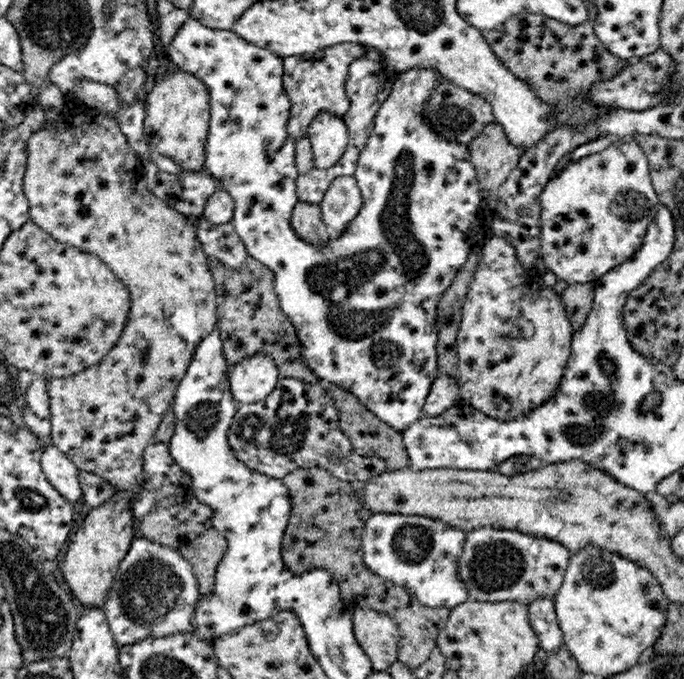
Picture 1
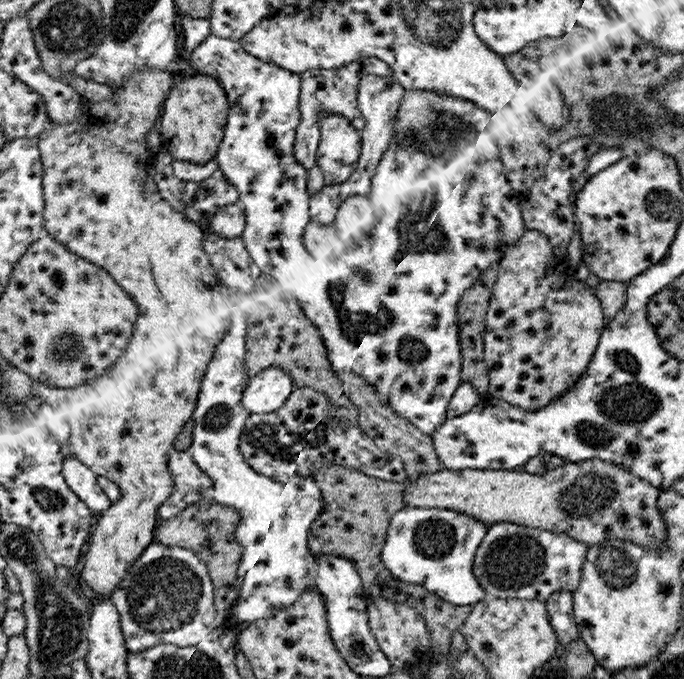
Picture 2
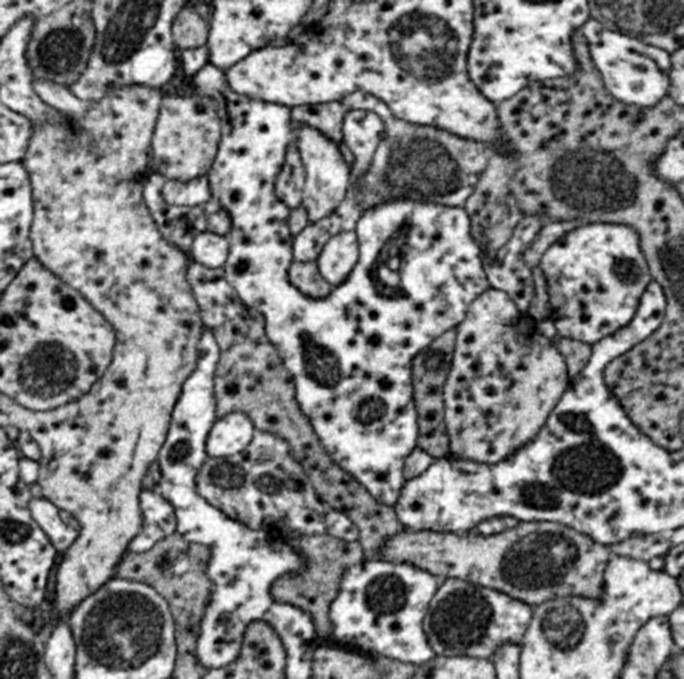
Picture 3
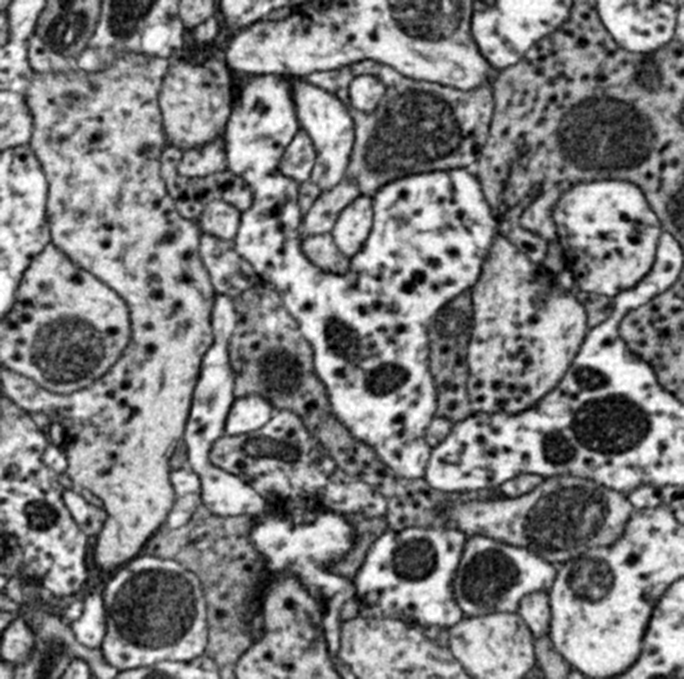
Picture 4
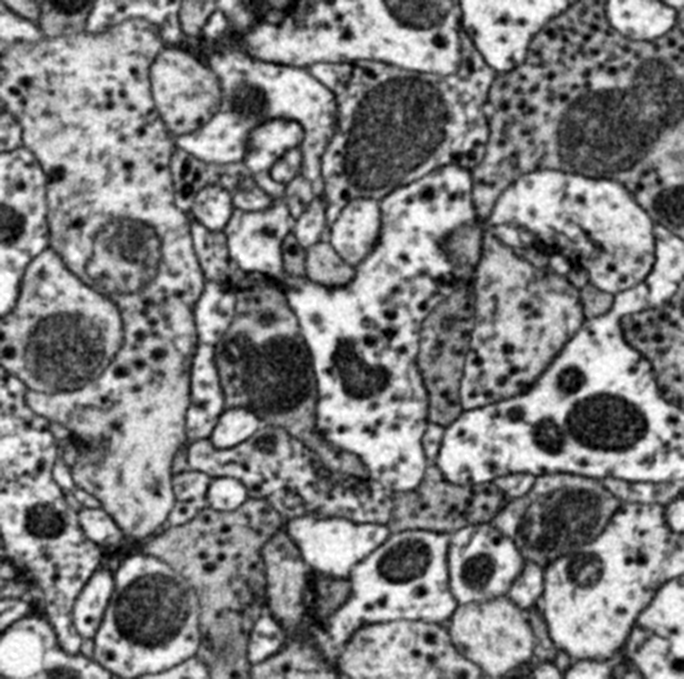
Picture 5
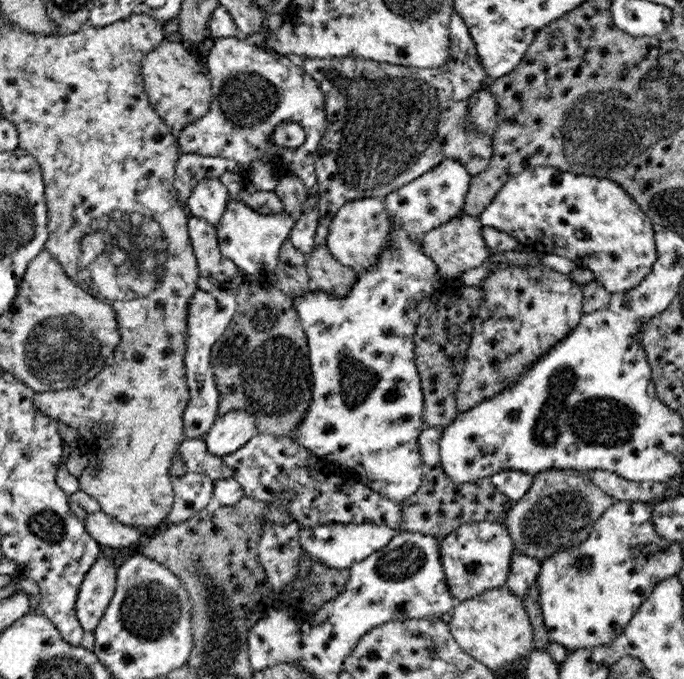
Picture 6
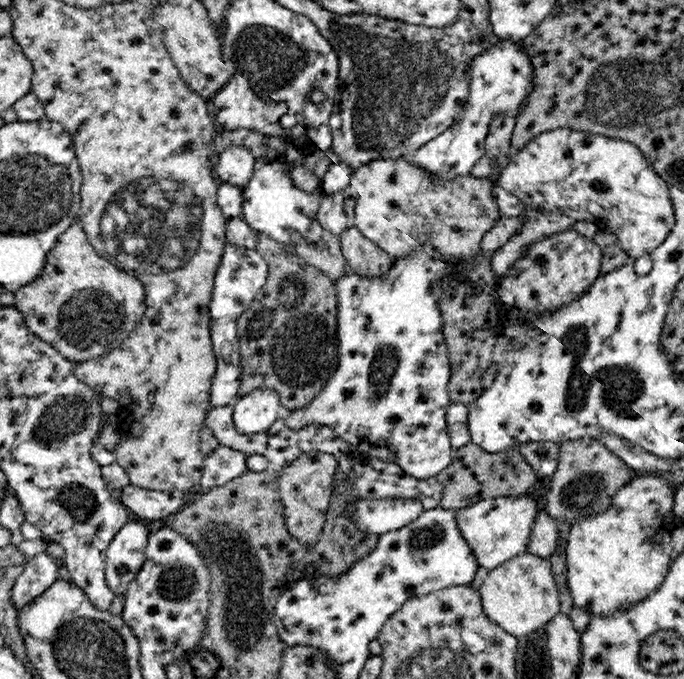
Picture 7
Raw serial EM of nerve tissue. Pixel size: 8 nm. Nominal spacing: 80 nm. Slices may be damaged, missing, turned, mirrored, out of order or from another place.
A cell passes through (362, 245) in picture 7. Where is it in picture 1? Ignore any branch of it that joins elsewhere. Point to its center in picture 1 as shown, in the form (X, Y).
(307, 221)

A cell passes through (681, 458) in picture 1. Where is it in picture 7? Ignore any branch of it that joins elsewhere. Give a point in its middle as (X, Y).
(607, 366)

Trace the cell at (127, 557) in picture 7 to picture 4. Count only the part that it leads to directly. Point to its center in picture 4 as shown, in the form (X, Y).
(91, 630)

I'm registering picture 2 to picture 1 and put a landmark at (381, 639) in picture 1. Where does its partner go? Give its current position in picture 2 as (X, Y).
(403, 635)

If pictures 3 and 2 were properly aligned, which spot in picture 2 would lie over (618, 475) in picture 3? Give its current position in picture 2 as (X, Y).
(659, 409)

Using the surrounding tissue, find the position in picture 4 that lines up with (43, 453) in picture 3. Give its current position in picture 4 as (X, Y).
(68, 434)

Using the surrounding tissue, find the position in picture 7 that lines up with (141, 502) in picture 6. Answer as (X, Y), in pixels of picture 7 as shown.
(170, 473)

